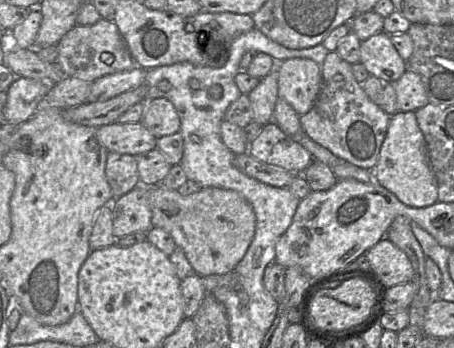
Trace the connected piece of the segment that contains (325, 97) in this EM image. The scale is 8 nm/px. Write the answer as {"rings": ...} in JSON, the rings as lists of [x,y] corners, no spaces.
{"rings":[[[329,51],[321,65],[321,89],[312,109],[300,116],[303,130],[319,145],[357,167],[370,169],[378,161],[390,115],[372,102],[352,72],[352,64]]]}

